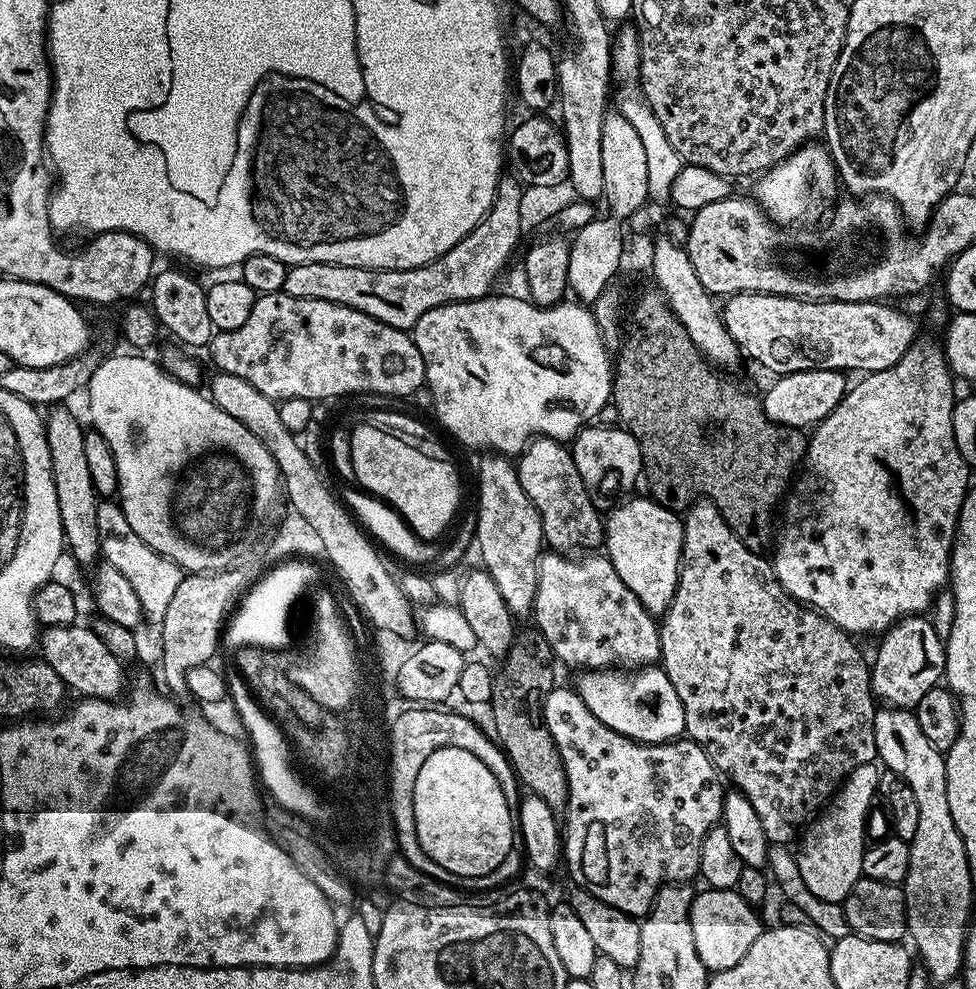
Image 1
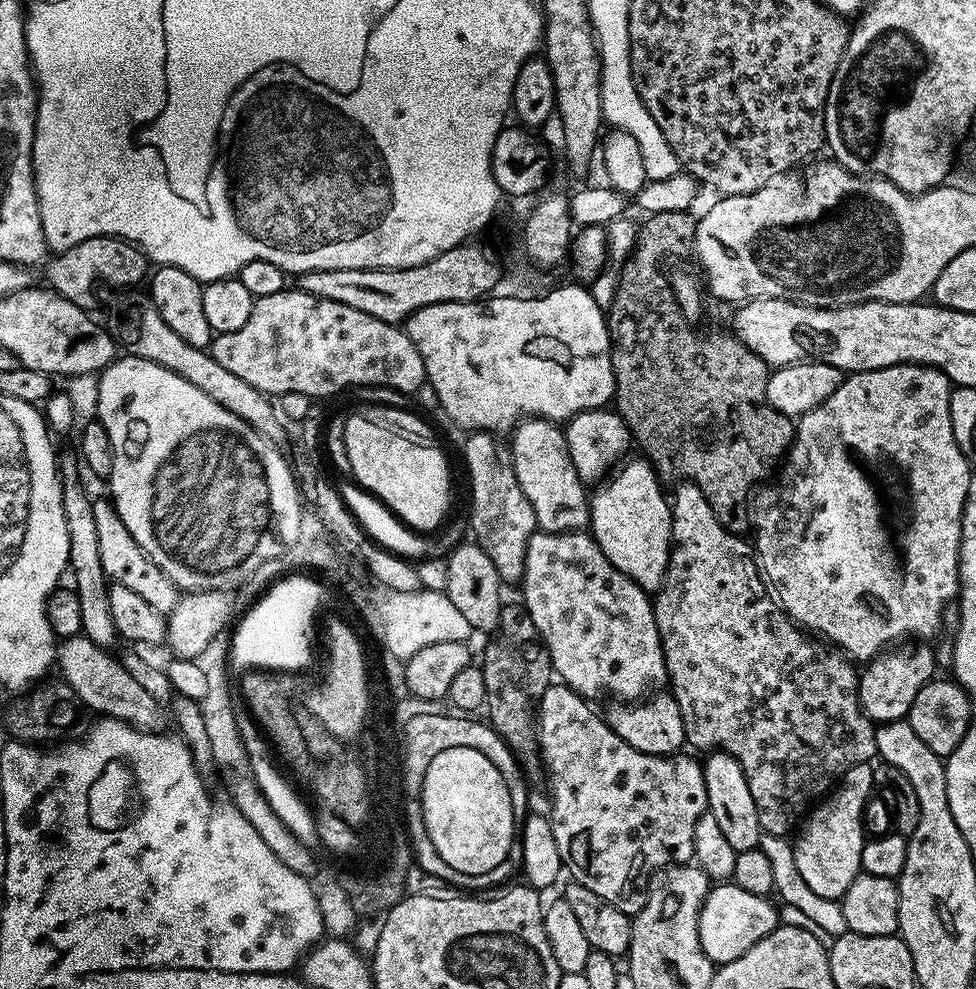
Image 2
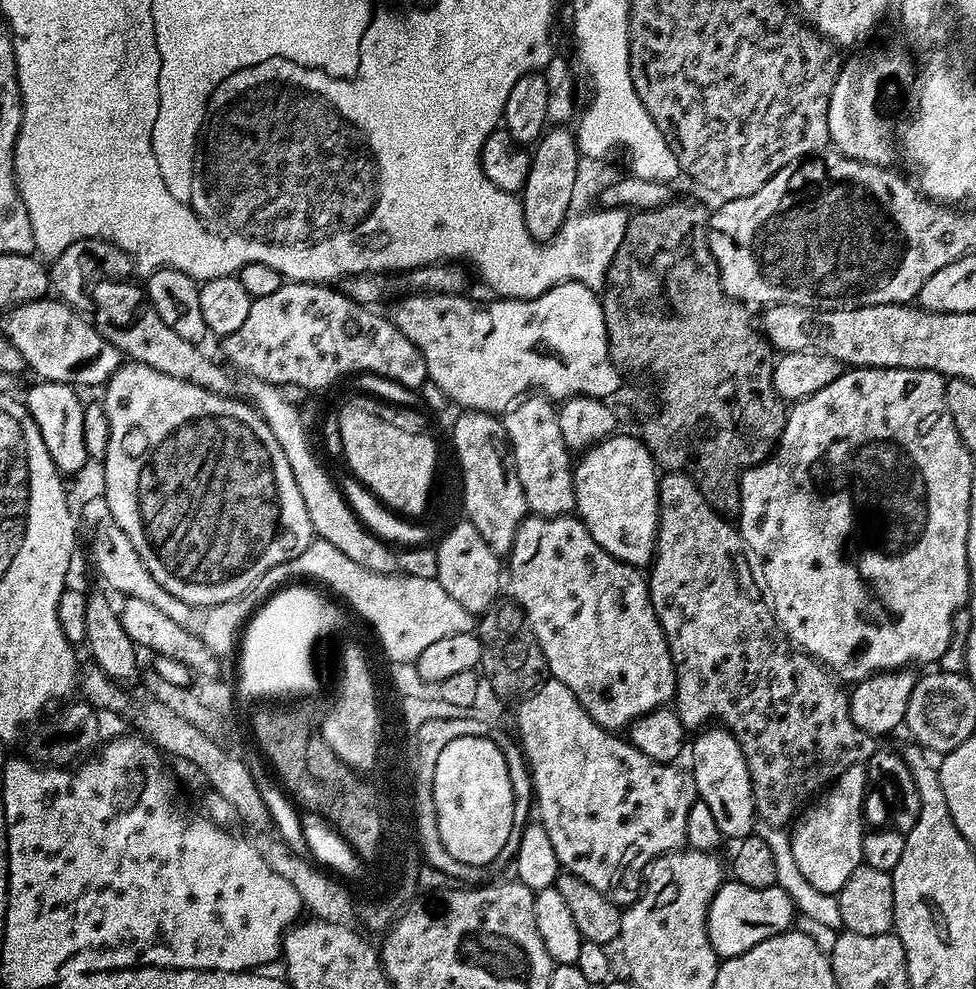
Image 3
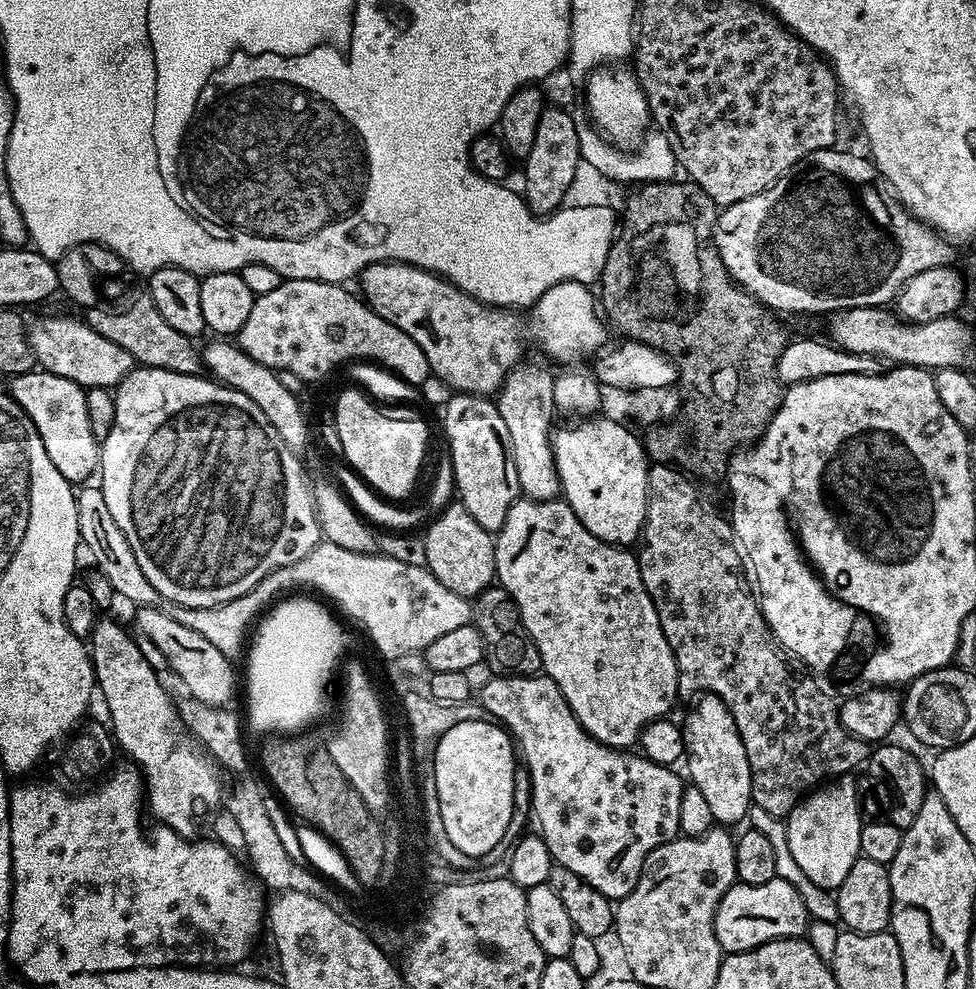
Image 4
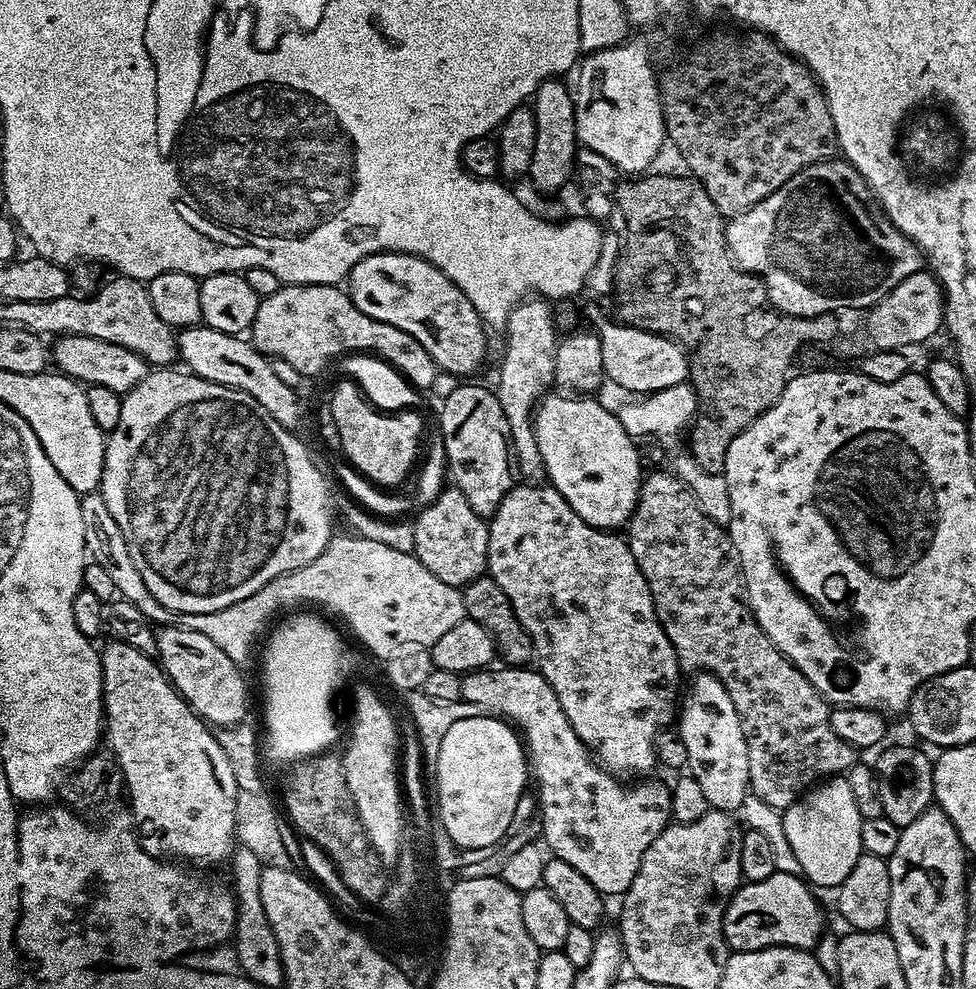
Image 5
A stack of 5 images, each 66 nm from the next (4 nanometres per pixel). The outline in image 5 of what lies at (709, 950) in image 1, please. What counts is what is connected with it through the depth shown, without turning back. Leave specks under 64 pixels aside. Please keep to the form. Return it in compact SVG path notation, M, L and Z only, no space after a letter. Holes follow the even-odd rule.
M776 871L770 878L737 888L724 915L724 937L732 952L763 948L812 950L826 932L824 912L812 897L813 889L800 876Z

